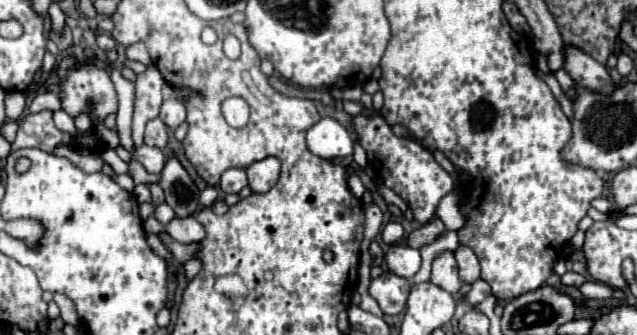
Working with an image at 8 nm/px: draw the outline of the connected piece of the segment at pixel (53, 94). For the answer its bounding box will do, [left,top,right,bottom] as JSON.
[30,91,62,113]

